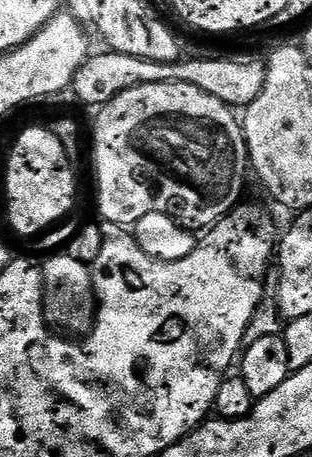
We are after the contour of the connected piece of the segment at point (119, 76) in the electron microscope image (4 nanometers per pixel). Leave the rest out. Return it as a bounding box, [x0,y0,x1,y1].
[71,50,267,110]

